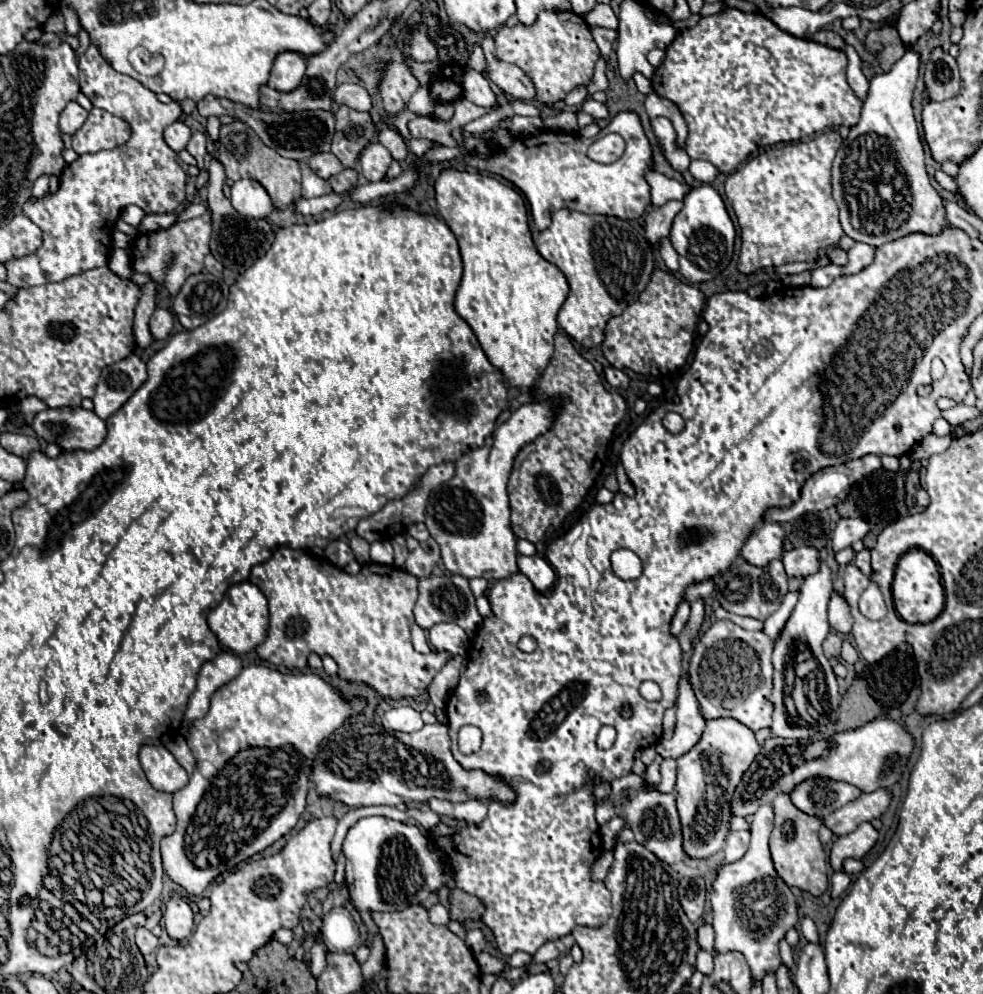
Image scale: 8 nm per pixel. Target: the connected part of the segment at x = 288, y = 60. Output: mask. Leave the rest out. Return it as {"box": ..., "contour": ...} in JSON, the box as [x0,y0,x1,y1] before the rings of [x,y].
{"box":[269,52,305,92],"contour":[[[283,52],[275,58],[269,86],[279,92],[291,92],[301,84],[305,76],[305,58],[295,52]]]}

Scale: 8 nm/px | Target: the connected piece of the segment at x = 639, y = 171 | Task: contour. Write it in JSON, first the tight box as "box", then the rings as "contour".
{"box":[465,110,653,230],"contour":[[[623,110],[613,116],[613,120],[601,132],[617,132],[625,138],[627,150],[613,164],[599,164],[587,156],[587,148],[593,138],[583,138],[579,134],[561,134],[545,130],[531,138],[517,138],[511,148],[481,160],[475,154],[467,154],[465,162],[487,172],[495,172],[505,180],[513,182],[529,200],[533,222],[537,230],[545,230],[551,216],[561,210],[579,210],[585,214],[605,214],[623,220],[639,218],[651,202],[649,184],[643,178],[645,170],[653,168],[653,150],[635,112]]]}

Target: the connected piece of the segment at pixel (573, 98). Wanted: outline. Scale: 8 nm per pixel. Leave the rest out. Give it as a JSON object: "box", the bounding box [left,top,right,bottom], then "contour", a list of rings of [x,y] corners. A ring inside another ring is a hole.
{"box":[564,86,588,106],"contour":[[[579,86],[573,89],[567,96],[564,101],[568,106],[580,106],[583,101],[588,97],[588,91],[586,86]]]}

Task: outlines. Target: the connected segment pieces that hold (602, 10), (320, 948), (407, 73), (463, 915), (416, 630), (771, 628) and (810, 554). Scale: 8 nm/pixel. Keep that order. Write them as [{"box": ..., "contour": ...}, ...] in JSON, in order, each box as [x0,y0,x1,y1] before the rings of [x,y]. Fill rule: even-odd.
[{"box":[581,4,617,30],"contour":[[[597,4],[593,10],[589,10],[589,14],[581,14],[581,16],[589,26],[601,26],[611,30],[617,28],[617,16],[609,4]]]},{"box":[309,942,327,978],"contour":[[[315,942],[315,946],[311,948],[311,962],[309,962],[309,966],[311,966],[311,974],[315,978],[325,970],[327,962],[325,962],[325,944],[323,942]]]},{"box":[378,60,419,115],"contour":[[[393,60],[384,68],[378,87],[385,111],[390,115],[402,111],[417,88],[419,82],[413,78],[409,66],[403,60]]]},{"box":[449,888,485,922],"contour":[[[451,888],[449,892],[449,914],[451,914],[451,920],[457,920],[457,922],[477,922],[481,920],[481,914],[485,914],[485,904],[479,900],[479,898],[473,898],[471,894],[465,894],[463,890],[459,888]]]},{"box":[411,624,431,654],"contour":[[[417,624],[411,626],[411,642],[413,642],[413,648],[415,648],[417,652],[423,652],[423,654],[429,654],[429,652],[431,652],[431,650],[429,650],[429,644],[427,644],[427,640],[425,640],[425,632],[423,632]]]},{"box":[763,592,799,640],"contour":[[[789,592],[789,594],[785,596],[783,604],[779,606],[779,610],[773,612],[773,614],[765,620],[765,628],[763,628],[763,632],[765,632],[771,640],[777,640],[781,628],[785,626],[789,614],[793,612],[793,608],[795,608],[795,604],[797,604],[797,596],[799,596],[797,592]]]},{"box":[781,546,819,578],"contour":[[[811,546],[793,548],[785,552],[781,562],[789,578],[805,578],[819,570],[819,556],[817,556],[817,550]]]}]

